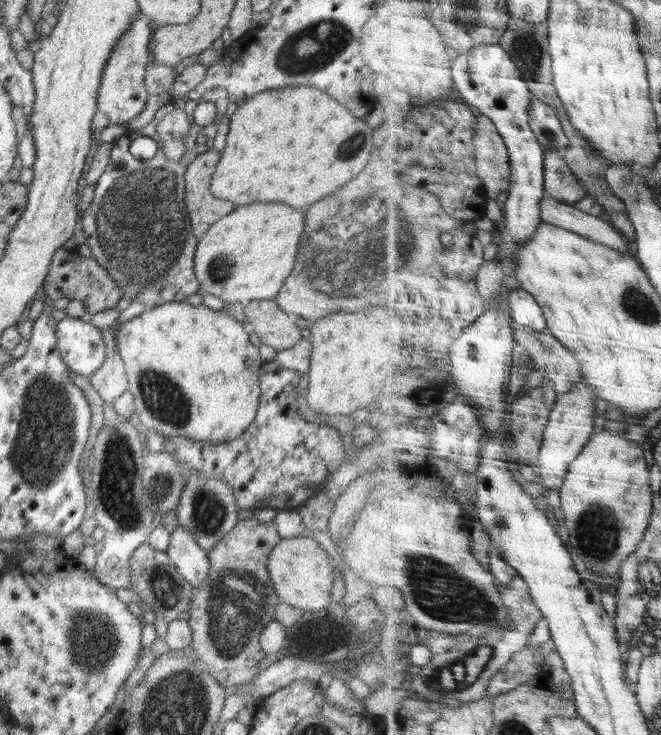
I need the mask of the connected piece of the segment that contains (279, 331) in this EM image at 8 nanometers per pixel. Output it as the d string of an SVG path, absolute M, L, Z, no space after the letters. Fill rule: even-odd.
M275 299L251 300L243 311L249 330L256 332L261 343L275 351L290 348L303 338L294 317L284 312Z

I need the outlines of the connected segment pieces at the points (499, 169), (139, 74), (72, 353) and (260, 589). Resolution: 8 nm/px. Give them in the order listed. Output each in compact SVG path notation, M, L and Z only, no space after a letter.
M478 113L475 143L479 175L483 180L486 193L496 199L504 190L512 186L511 154L505 138L500 135L497 126L482 113Z
M140 14L128 32L121 36L106 62L106 68L102 71L100 86L97 92L97 110L108 117L110 125L123 125L125 122L134 119L145 108L149 92L145 87L145 71L148 64L155 63L152 50L151 35L154 32L151 21Z
M67 315L56 323L57 347L66 366L84 377L89 377L102 366L105 342L98 327L85 319Z
M254 516L248 520L238 521L234 529L207 552L210 559L210 572L204 583L193 588L188 610L190 620L187 621L192 631L189 646L197 654L196 660L202 668L211 674L220 683L220 686L229 691L236 685L252 682L266 655L260 648L259 636L262 629L274 619L274 609L280 602L273 589L267 564L270 551L276 547L276 544L279 544L280 540L274 520L263 522L258 521Z

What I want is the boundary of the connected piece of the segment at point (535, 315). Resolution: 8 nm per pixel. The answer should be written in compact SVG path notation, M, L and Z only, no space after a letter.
M524 288L512 291L510 301L514 322L532 327L539 332L549 328L544 309L531 292Z

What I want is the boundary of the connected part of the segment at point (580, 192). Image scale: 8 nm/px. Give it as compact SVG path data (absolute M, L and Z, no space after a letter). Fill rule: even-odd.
M547 150L545 188L546 196L574 204L590 196L585 182L574 174L564 152Z

